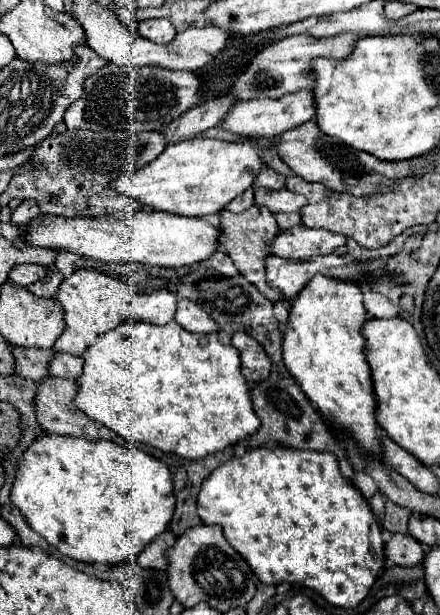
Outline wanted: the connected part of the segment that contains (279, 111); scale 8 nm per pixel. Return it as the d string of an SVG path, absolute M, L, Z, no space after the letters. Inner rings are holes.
M299 90L295 94L287 94L283 98L271 100L271 98L255 98L255 100L247 100L247 102L235 102L235 106L229 108L229 112L225 114L223 122L219 124L219 128L241 136L241 138L275 138L279 134L283 134L289 128L295 128L307 120L313 118L313 98L311 98L311 90Z

